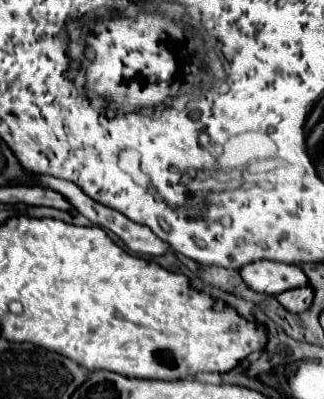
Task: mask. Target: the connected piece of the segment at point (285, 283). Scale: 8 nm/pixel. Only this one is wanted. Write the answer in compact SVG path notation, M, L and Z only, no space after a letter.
M258 260L258 262L246 264L240 272L246 284L250 284L250 288L270 296L308 284L306 274L298 266L272 262L272 260Z

